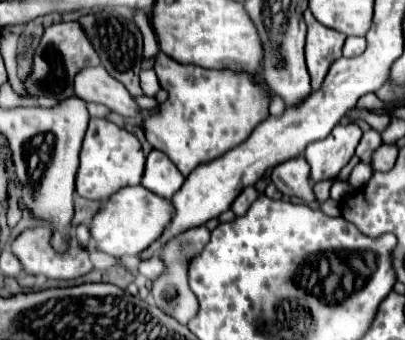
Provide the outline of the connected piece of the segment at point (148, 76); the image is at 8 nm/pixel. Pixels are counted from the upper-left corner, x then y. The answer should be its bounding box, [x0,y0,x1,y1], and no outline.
[141,69,161,97]

